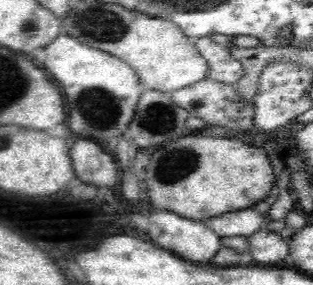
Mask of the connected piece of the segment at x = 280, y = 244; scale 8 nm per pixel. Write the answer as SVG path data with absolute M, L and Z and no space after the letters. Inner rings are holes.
M268 219L261 222L257 232L249 237L249 248L254 260L260 264L276 264L289 256L289 242L285 233L272 232L266 227Z

